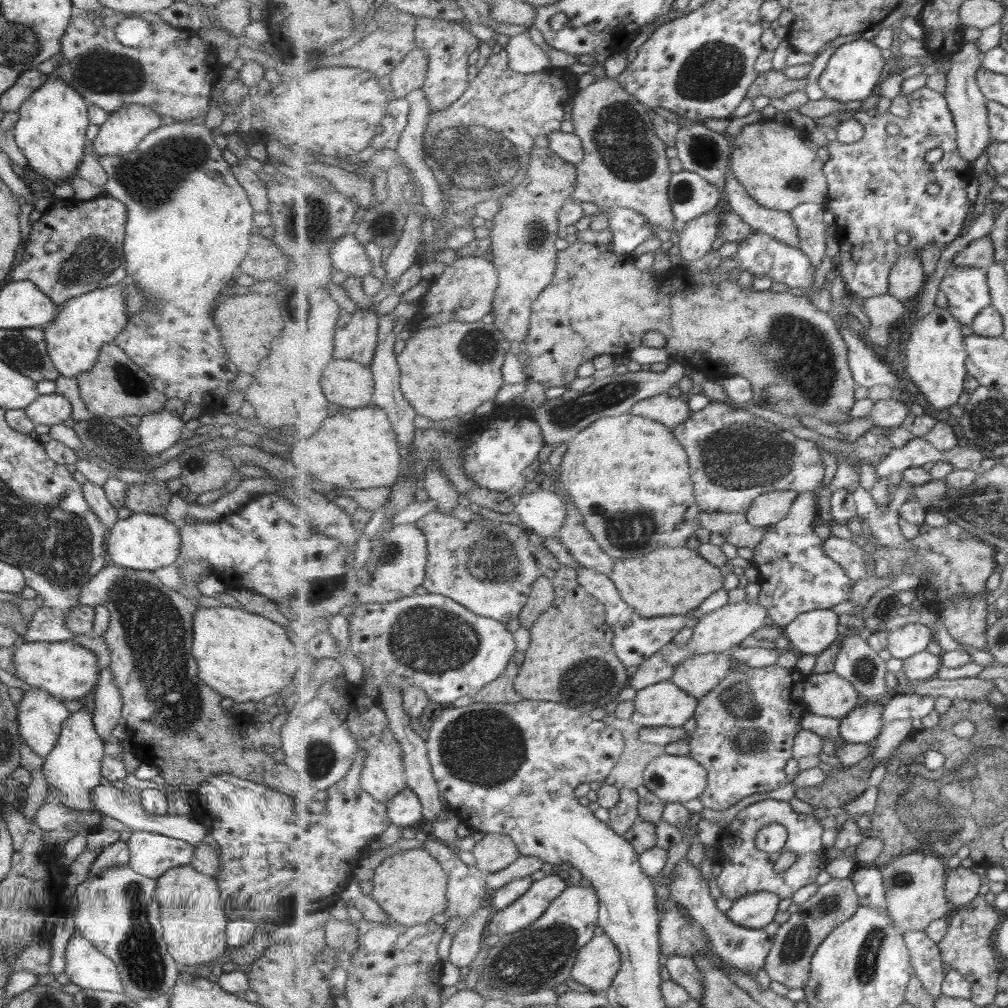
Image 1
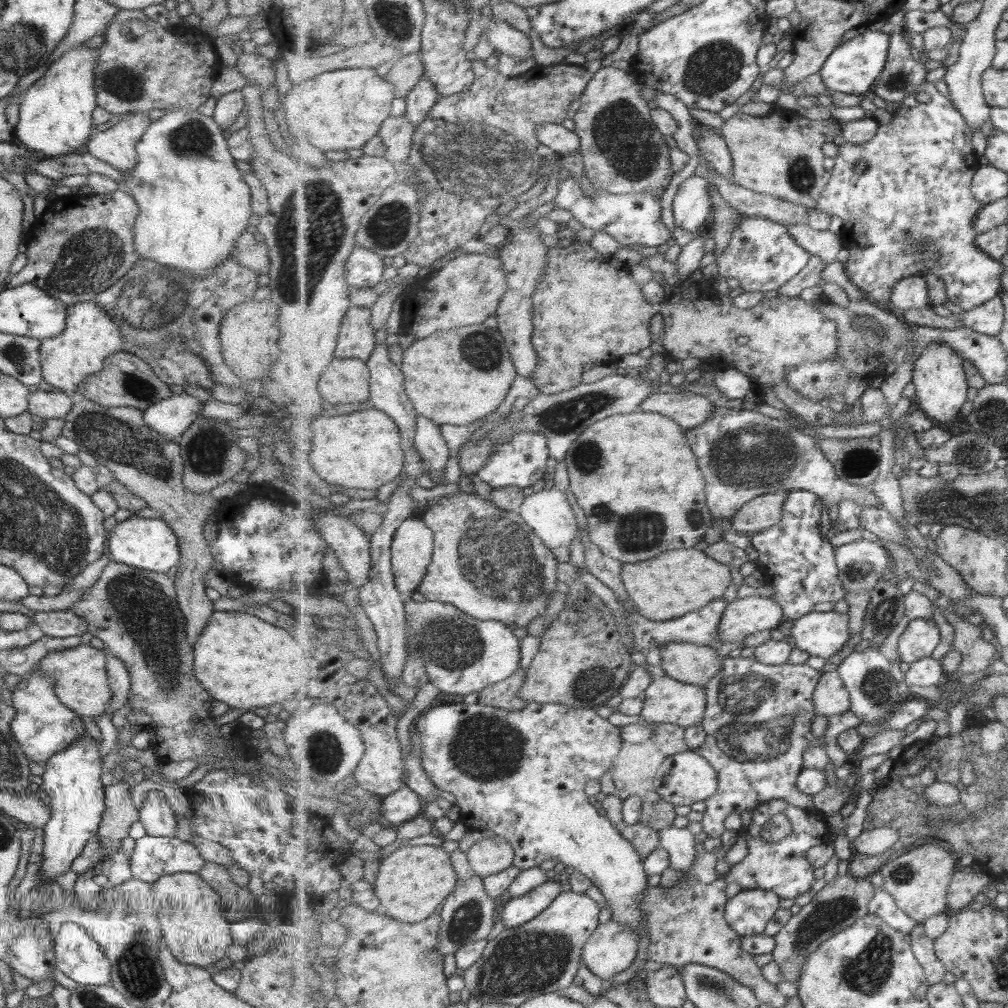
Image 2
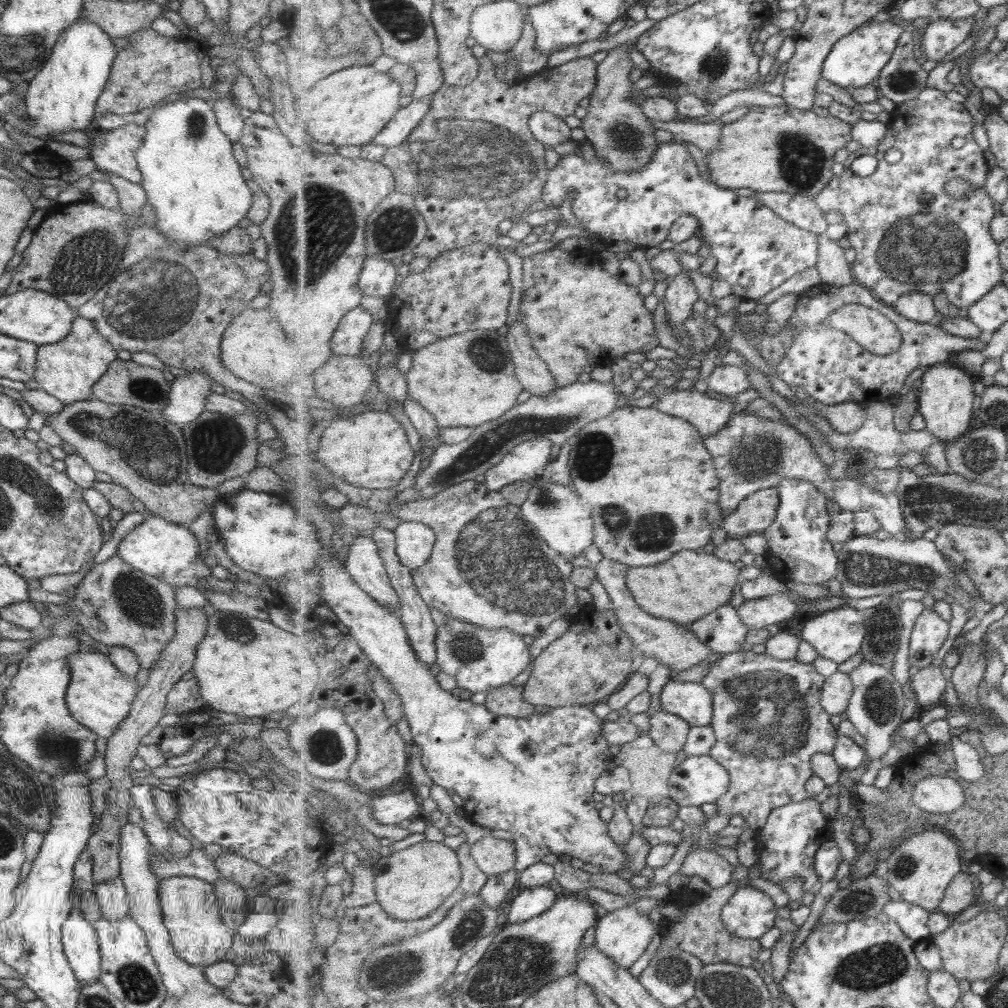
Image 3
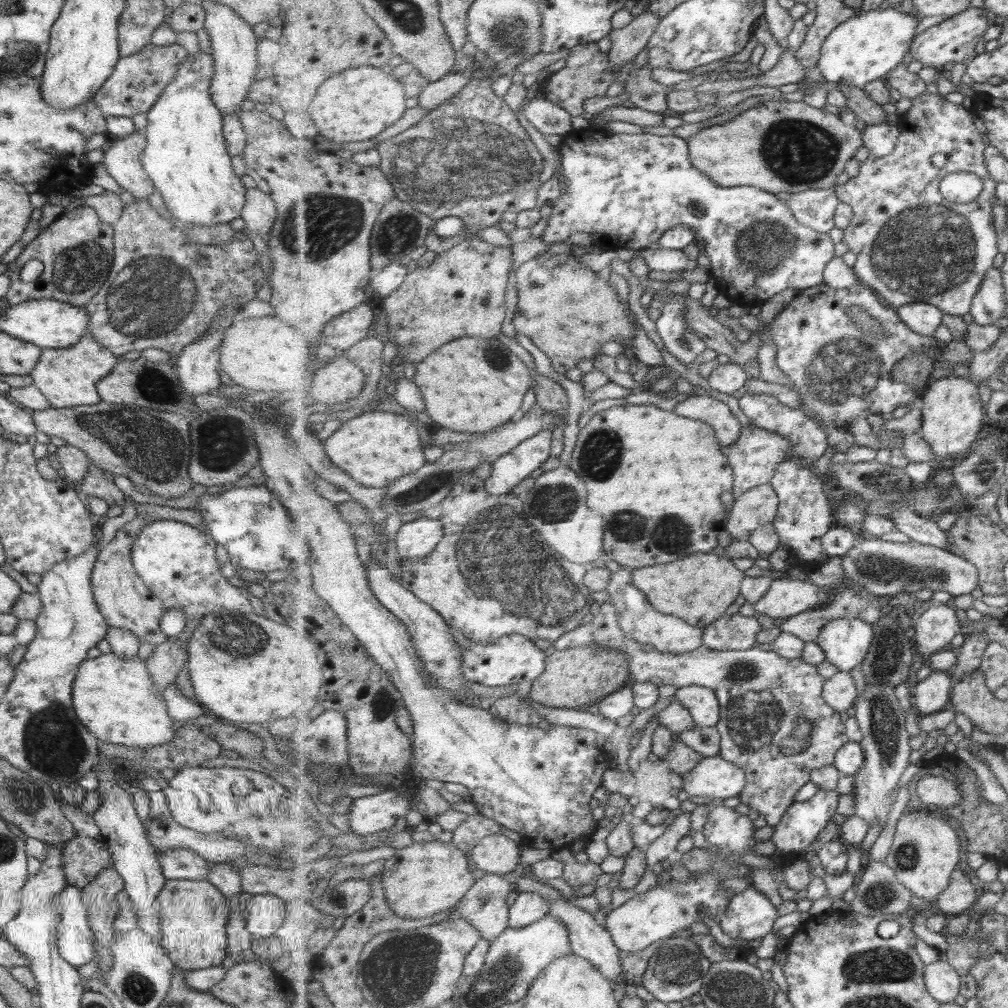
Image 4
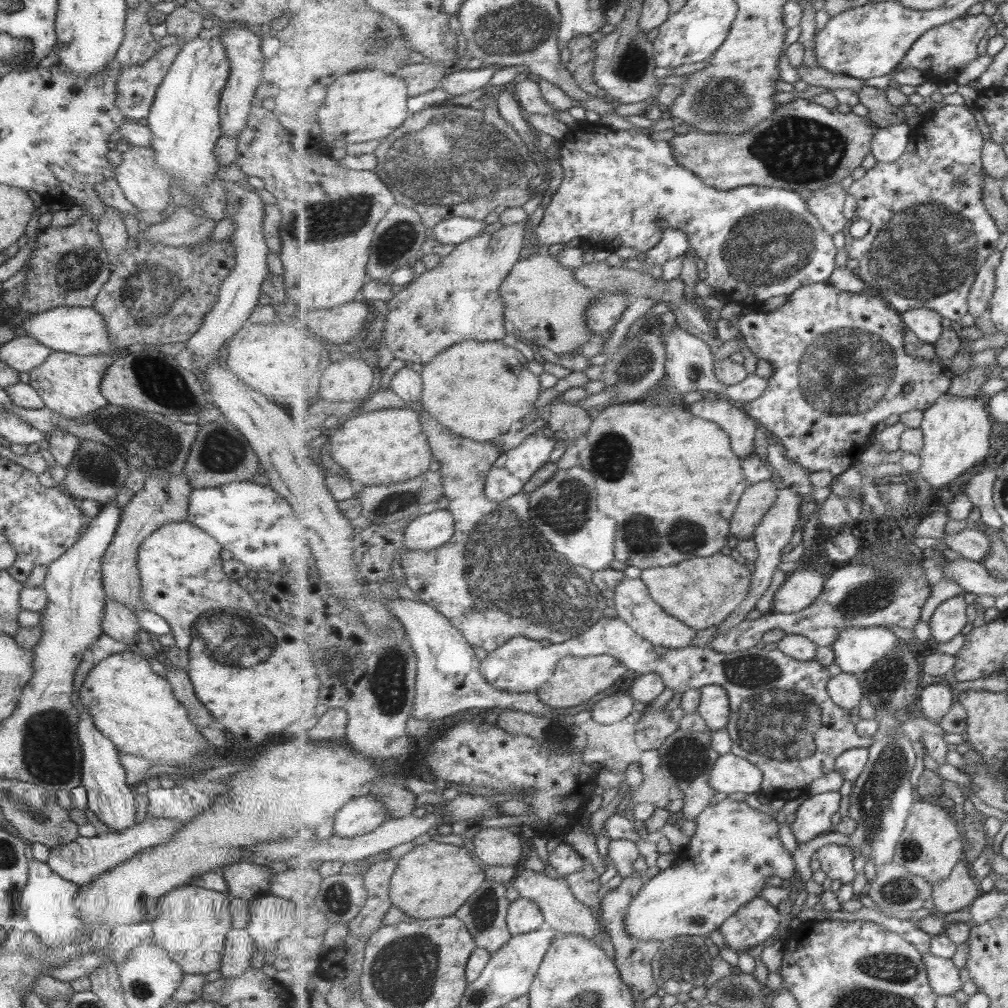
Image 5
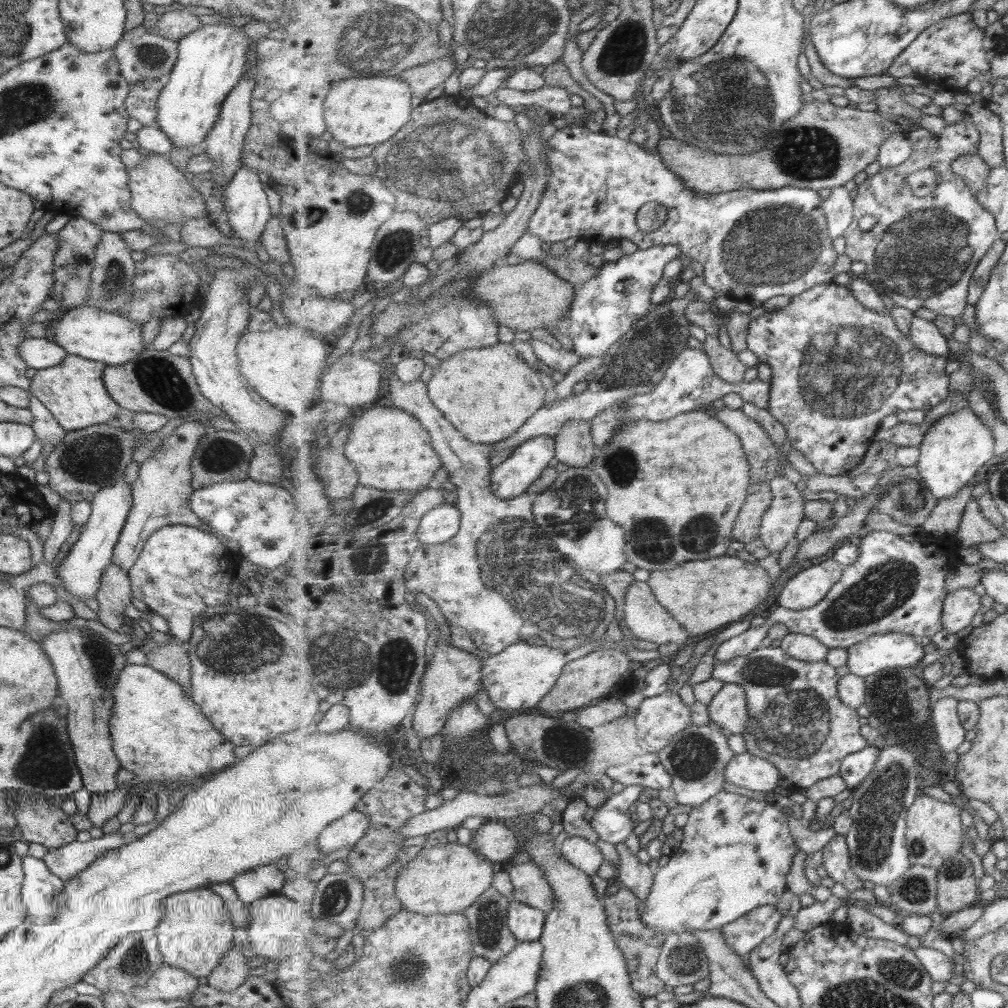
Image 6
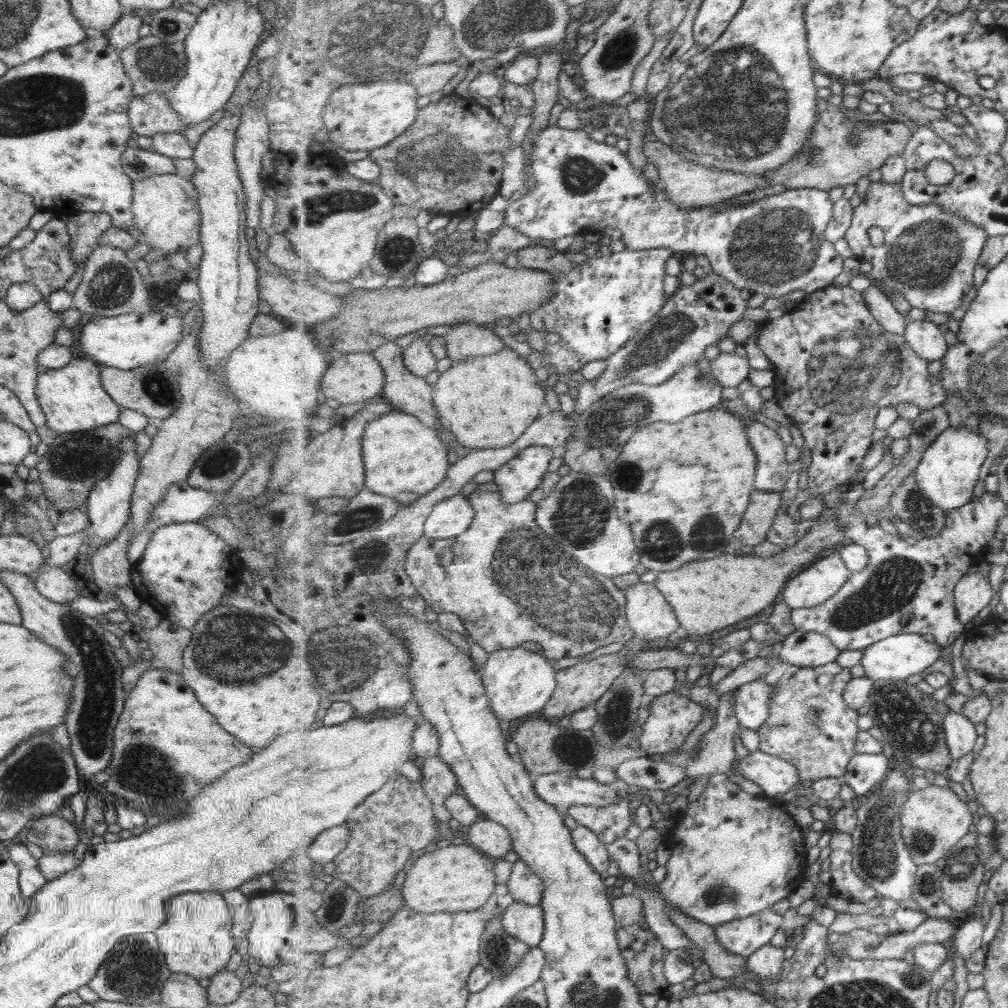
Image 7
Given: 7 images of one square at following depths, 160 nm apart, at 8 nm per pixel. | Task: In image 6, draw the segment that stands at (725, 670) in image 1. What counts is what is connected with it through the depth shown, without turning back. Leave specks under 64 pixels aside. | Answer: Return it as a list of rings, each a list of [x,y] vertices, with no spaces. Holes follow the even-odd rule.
[[[637,580],[628,588],[624,604],[624,620],[626,626],[636,637],[641,640],[655,642],[659,644],[669,644],[675,642],[681,646],[691,635],[690,632],[681,626],[681,623],[663,606],[654,595],[650,584]]]

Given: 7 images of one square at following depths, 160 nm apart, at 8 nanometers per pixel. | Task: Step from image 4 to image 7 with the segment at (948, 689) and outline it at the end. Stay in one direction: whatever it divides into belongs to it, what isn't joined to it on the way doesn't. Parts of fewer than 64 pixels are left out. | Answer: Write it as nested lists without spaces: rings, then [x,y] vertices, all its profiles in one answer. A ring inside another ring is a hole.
[[[951,712],[944,719],[946,741],[954,760],[969,754],[977,742],[975,723],[961,712]]]

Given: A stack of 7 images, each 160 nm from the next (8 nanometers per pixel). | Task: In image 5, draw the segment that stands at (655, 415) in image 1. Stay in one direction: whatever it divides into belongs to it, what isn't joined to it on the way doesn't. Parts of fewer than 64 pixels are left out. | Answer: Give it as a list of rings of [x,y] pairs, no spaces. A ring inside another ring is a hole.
[[[701,399],[688,406],[687,409],[695,416],[720,426],[730,434],[735,453],[742,460],[749,458],[755,452],[755,436],[758,422],[749,416],[743,408],[728,399],[705,401]]]

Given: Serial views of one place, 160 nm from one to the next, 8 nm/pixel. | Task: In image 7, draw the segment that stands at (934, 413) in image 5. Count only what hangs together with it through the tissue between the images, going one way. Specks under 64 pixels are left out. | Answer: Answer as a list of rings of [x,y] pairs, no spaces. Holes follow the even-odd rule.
[[[965,426],[950,427],[927,448],[915,472],[915,478],[925,496],[933,504],[945,512],[954,511],[973,500],[975,494],[973,490],[978,480],[982,478],[981,472],[987,459],[989,459],[989,446],[985,436],[975,434]]]

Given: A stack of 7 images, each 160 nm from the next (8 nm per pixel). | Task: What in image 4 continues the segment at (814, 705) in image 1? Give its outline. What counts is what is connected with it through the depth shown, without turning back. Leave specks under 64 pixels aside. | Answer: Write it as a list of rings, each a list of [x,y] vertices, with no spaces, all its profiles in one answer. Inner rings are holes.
[[[839,670],[826,680],[822,695],[827,704],[838,712],[853,708],[860,696],[853,676],[849,672]]]

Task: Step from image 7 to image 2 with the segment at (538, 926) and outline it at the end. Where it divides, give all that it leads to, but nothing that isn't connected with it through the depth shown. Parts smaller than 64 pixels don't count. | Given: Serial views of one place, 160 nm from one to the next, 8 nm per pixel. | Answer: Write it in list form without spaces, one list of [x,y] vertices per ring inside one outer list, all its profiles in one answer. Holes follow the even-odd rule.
[[[564,880],[547,881],[526,895],[512,897],[498,918],[503,921],[505,928],[516,928],[530,923],[551,907],[564,888]]]

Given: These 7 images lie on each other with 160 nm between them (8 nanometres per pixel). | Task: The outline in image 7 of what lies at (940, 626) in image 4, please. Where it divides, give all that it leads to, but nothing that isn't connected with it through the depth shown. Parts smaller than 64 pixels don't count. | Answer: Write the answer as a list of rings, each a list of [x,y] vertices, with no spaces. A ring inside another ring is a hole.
[[[968,573],[955,587],[955,604],[958,607],[959,620],[963,624],[971,622],[995,596],[988,577],[983,573]]]

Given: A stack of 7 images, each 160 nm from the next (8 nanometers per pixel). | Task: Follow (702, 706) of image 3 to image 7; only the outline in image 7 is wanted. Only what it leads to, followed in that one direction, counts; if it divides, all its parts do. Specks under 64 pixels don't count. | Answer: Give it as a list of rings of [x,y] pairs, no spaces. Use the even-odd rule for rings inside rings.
[[[760,679],[736,688],[735,713],[740,726],[758,731],[771,718],[773,698],[774,688]]]

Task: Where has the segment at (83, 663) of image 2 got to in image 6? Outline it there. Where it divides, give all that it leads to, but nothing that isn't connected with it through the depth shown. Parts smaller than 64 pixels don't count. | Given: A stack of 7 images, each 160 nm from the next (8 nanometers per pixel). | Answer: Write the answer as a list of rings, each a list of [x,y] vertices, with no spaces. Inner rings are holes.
[[[125,663],[117,673],[117,680],[112,686],[113,708],[108,720],[112,749],[120,768],[133,771],[135,777],[128,783],[135,786],[149,784],[149,787],[162,787],[165,782],[176,782],[179,787],[190,784],[189,780],[206,772],[215,772],[226,768],[233,758],[233,747],[224,736],[221,736],[211,723],[199,711],[199,708],[181,691],[181,687],[169,680],[162,673],[149,665]]]

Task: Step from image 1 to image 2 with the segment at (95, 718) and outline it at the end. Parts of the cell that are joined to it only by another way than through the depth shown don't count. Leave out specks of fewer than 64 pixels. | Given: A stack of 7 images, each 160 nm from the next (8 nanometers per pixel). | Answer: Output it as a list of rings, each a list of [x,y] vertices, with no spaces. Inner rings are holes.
[[[104,646],[100,651],[105,655],[105,672],[110,692],[109,714],[113,714],[125,704],[130,685],[129,675],[122,662],[111,656],[107,647]]]

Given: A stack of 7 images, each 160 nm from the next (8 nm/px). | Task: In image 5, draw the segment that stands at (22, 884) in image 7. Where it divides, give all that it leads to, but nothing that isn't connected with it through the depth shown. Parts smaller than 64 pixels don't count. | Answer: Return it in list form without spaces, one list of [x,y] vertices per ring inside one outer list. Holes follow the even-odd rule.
[[[31,859],[28,861],[28,877],[23,887],[20,904],[24,908],[24,917],[29,922],[29,930],[35,933],[39,941],[47,947],[69,945],[81,929],[81,923],[75,914],[76,892],[80,887],[59,878],[46,863]]]

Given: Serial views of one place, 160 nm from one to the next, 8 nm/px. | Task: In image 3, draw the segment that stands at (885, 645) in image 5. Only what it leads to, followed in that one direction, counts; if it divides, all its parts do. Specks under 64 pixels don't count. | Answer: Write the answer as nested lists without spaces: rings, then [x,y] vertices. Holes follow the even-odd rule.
[[[841,607],[821,612],[820,615],[806,621],[800,636],[801,640],[812,644],[821,657],[829,658],[840,665],[857,652],[861,652],[863,641],[867,636],[867,627],[860,611],[851,607]]]

